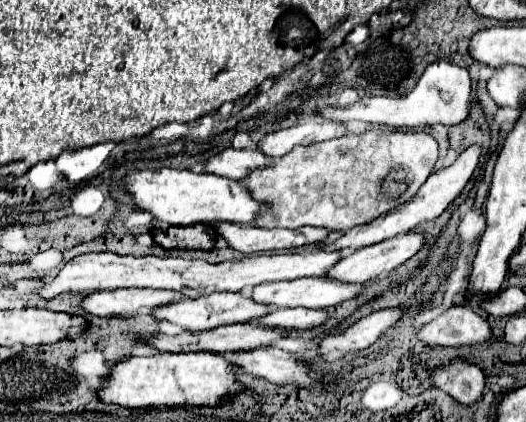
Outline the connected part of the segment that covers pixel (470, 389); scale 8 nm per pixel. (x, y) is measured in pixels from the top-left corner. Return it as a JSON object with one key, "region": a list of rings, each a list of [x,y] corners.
{"region":[[[454,358],[448,364],[436,366],[428,380],[434,388],[444,390],[464,406],[478,402],[486,386],[486,376],[482,370],[462,358]]]}

